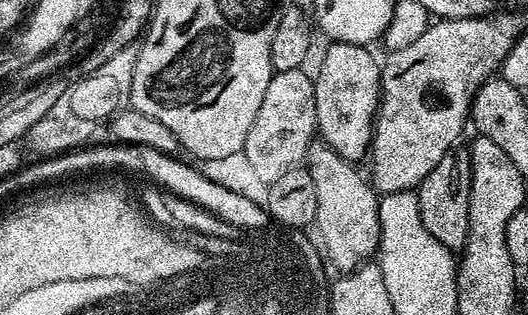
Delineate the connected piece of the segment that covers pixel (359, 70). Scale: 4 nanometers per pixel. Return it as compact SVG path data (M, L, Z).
M333 41L320 61L320 74L315 74L314 103L316 128L322 140L347 159L367 158L376 123L376 109L380 106L381 62L371 48Z

